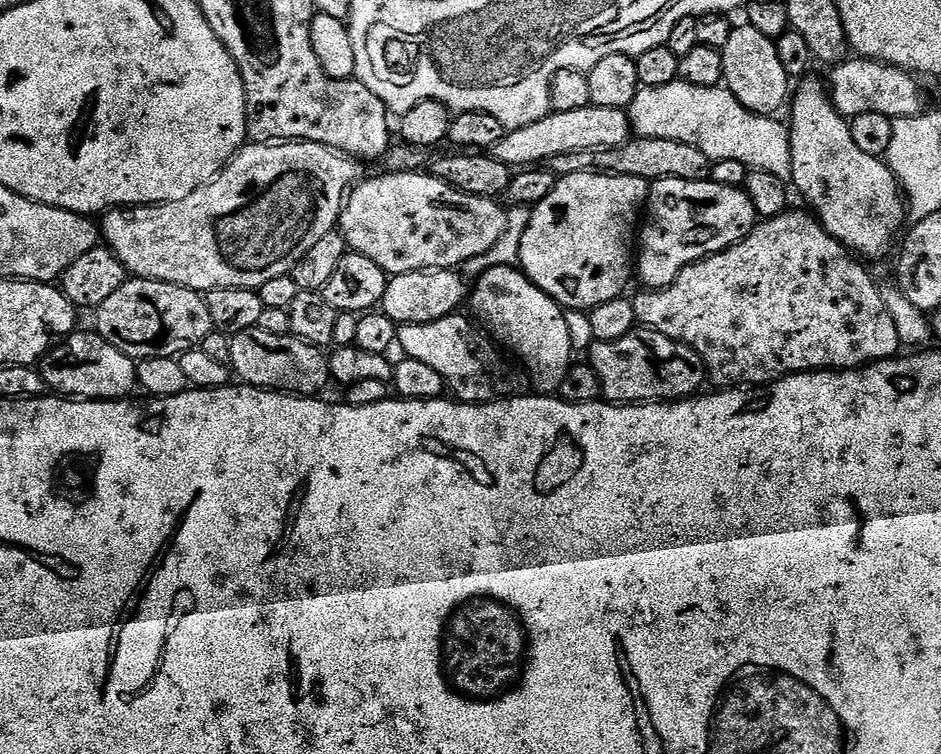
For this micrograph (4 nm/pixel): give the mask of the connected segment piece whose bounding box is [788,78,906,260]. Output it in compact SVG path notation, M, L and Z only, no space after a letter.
M804 78L795 85L794 95L790 100L790 108L792 106L792 124L790 123L790 131L788 137L790 138L790 158L792 159L792 178L790 181L791 187L796 188L804 195L804 200L809 204L807 207L811 209L820 225L826 229L829 234L836 239L837 242L844 245L845 248L851 250L857 257L865 258L869 256L870 259L876 260L879 256L884 256L892 248L892 239L896 236L896 231L900 228L900 223L906 220L906 200L902 195L900 183L897 182L896 176L892 173L887 163L879 156L871 156L866 154L863 150L858 150L858 145L854 143L854 134L852 133L852 125L839 110L832 105L832 98L829 89L820 80L812 80L813 78Z

